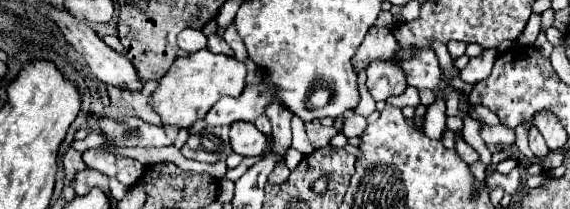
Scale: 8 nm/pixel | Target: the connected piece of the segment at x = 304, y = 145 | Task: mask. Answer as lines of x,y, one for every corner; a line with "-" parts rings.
293,117
293,145
291,147
297,149
303,155
311,155
315,151
315,147
307,139
307,133
305,133
305,127
303,125
305,123
299,117

